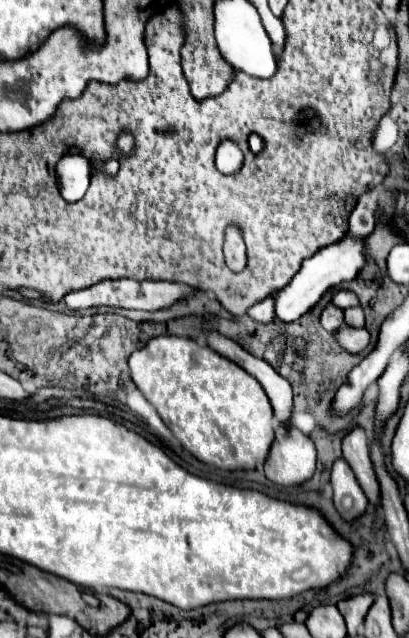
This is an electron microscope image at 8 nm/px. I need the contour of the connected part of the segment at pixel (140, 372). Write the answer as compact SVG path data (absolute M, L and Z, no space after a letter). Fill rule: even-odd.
M157 336L151 338L145 348L131 354L129 368L135 386L155 406L157 414L181 442L181 446L199 462L221 470L253 470L257 464L265 462L265 456L269 456L275 436L275 420L265 390L261 384L257 384L257 380L253 380L253 376L213 352L209 346L203 346L191 338Z

